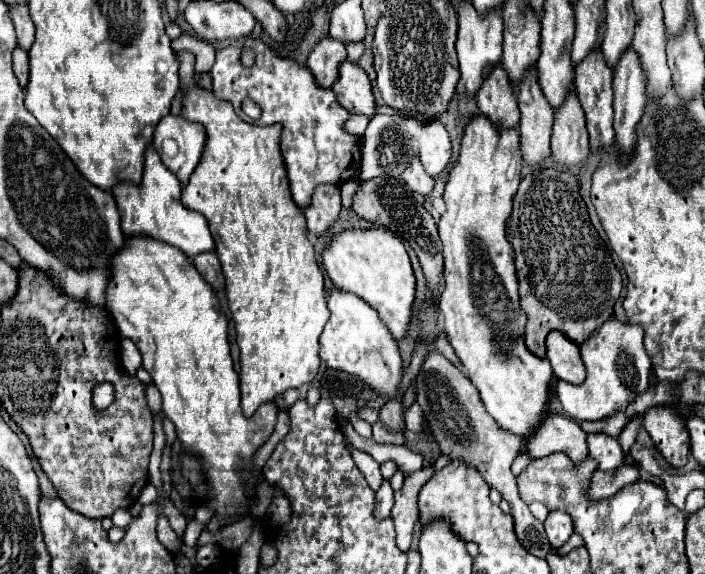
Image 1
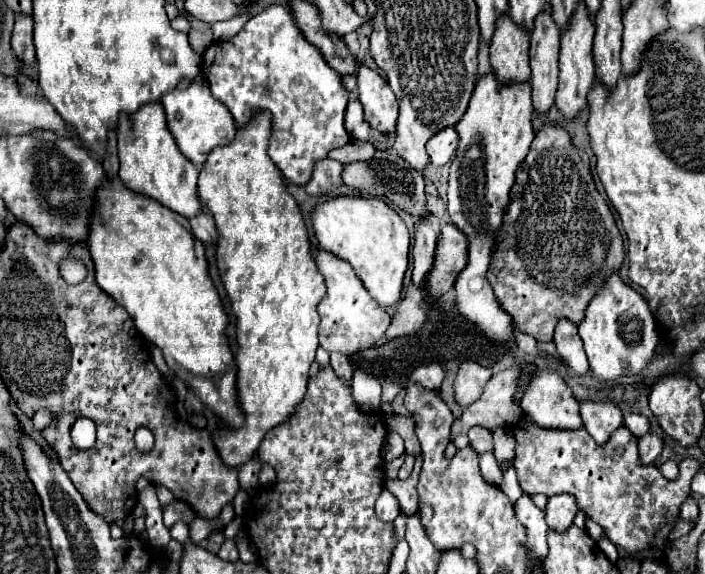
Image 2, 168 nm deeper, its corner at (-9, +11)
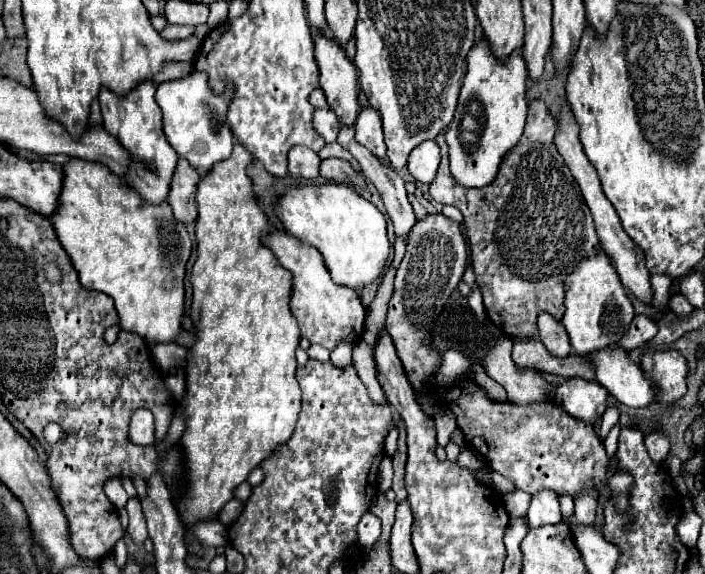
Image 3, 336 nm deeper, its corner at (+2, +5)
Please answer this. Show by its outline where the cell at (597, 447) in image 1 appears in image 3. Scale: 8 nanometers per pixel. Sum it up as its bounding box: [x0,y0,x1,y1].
[555,377,607,425]

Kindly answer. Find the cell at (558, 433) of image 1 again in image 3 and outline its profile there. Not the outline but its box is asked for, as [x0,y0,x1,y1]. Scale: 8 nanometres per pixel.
[483,337,555,405]

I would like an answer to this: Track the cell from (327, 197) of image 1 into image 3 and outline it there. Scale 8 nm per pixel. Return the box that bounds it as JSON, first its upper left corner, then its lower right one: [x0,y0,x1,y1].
[289,145,321,181]

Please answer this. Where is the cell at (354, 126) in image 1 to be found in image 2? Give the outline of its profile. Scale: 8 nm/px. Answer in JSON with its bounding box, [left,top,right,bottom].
[344,99,370,141]

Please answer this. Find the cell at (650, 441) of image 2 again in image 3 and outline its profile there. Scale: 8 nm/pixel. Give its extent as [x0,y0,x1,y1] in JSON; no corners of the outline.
[645,433,669,463]

